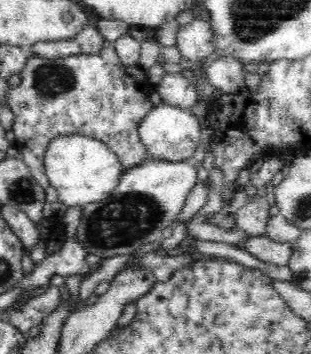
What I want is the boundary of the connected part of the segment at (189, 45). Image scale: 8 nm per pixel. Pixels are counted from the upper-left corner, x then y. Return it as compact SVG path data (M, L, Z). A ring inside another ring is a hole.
M195 18L193 22L180 27L175 44L183 62L192 65L214 52L212 34L210 21Z

